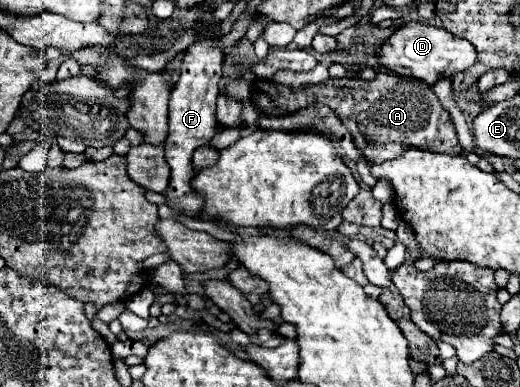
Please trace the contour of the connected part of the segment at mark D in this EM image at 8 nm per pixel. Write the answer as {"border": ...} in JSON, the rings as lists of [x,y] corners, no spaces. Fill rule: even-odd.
{"border":[[[413,20],[397,28],[393,36],[383,42],[383,46],[377,50],[377,62],[397,76],[413,76],[427,84],[435,84],[443,74],[451,76],[463,68],[469,68],[475,62],[475,48],[469,40],[457,38],[445,28]]]}

